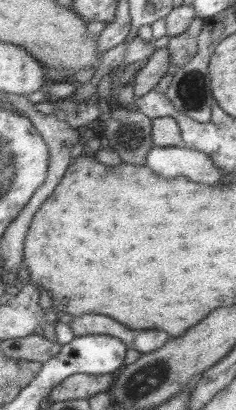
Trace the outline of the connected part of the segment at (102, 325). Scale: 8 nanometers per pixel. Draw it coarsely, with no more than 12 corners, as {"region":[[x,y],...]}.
{"region":[[73,316],[75,336],[109,335],[131,347],[137,332],[105,317]]}

